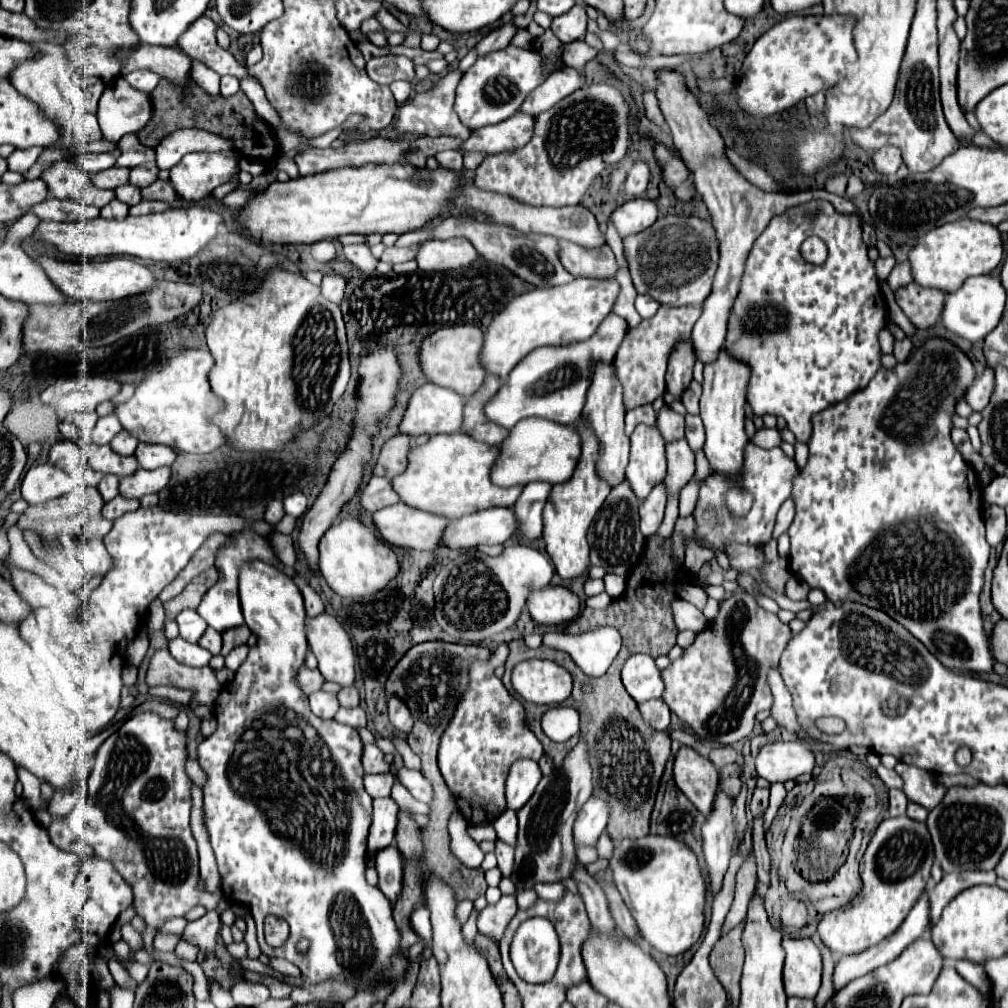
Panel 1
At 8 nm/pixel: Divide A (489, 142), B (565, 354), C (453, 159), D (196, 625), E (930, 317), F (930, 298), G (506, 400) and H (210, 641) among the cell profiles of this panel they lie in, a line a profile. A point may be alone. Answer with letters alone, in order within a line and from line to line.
A
B G
C
D
E F
H

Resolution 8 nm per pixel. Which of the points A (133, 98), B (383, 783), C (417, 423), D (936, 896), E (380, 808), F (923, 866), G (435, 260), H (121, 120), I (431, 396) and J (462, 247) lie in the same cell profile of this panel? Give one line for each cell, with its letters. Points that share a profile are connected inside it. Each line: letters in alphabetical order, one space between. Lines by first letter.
A H
B
C I
D
E
F
G J

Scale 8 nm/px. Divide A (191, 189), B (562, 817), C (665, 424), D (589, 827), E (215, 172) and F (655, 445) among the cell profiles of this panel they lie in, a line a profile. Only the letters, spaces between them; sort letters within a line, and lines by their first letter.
A E
B
C
D
F

